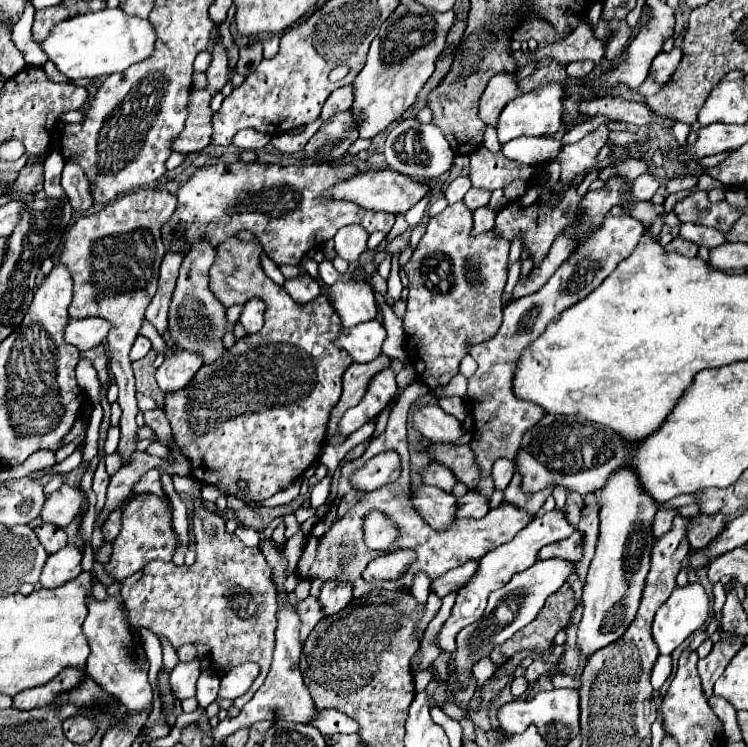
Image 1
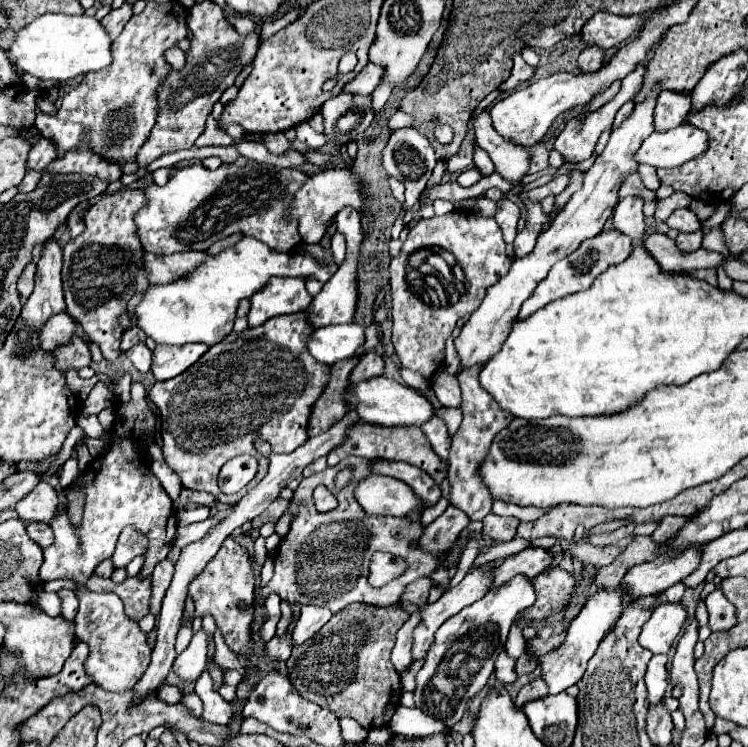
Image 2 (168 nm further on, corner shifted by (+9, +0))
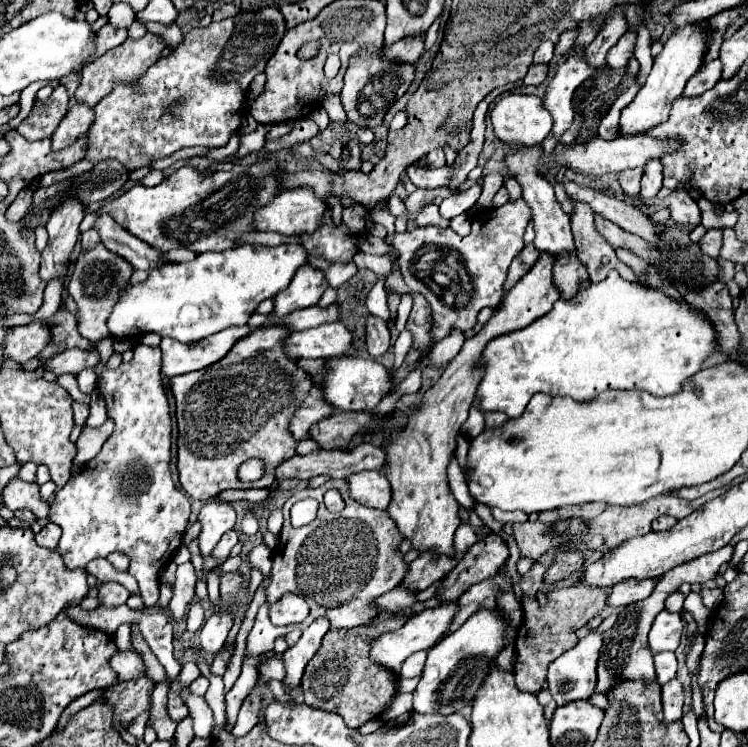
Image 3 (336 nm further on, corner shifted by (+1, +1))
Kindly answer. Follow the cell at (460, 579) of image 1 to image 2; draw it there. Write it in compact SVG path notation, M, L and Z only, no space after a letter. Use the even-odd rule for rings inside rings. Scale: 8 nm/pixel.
M431 578L415 580L413 584L409 584L405 588L405 594L403 594L401 602L413 602L417 606L423 606L423 604L427 604L427 598L429 598L429 592L431 592L433 586L435 586L435 582Z

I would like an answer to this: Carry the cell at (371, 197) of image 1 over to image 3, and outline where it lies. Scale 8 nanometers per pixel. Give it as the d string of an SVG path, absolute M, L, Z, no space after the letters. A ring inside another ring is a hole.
M303 187L303 189L283 191L279 195L275 195L273 203L267 203L265 207L261 207L261 211L257 211L257 215L253 219L253 229L255 231L277 231L281 235L311 233L319 227L325 209L327 209L327 205L313 195L313 189Z

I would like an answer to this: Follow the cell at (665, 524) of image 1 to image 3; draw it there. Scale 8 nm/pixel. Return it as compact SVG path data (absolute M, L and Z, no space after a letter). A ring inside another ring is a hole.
M573 585L573 587L561 587L553 589L547 593L547 603L539 605L537 599L529 599L523 595L521 609L523 609L523 623L519 627L517 639L515 639L515 665L513 665L513 675L515 683L519 689L537 693L541 691L545 677L547 677L547 667L551 661L555 661L561 653L577 645L577 635L573 633L575 629L585 627L597 613L601 613L607 605L607 593L609 589L599 589L599 587L587 587L587 585Z

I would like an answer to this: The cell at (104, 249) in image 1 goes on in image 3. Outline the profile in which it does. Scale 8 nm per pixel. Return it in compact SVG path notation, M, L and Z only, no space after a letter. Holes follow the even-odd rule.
M99 243L95 249L79 255L77 263L71 269L67 291L77 303L77 311L79 311L77 313L77 331L81 333L81 337L85 337L85 339L109 337L107 317L109 317L113 305L117 303L121 291L129 283L131 273L133 273L133 267L123 257L119 257L111 251L105 251L103 243Z

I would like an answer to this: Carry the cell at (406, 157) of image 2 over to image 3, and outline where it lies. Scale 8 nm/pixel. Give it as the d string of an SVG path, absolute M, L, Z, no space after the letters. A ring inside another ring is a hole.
M439 147L439 149L431 151L431 153L427 155L427 159L419 159L419 163L425 165L425 167L443 167L443 165L445 165L445 153L443 153L443 149Z

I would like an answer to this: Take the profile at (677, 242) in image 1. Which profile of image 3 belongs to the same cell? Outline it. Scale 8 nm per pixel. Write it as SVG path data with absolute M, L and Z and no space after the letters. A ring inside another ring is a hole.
M709 229L707 235L701 239L701 249L703 253L711 255L711 257L719 257L719 251L721 251L721 245L723 245L723 231L721 229Z

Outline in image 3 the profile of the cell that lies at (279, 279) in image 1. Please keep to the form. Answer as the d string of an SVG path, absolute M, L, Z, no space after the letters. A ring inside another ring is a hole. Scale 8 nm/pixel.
M181 247L181 249L174 249L166 252L162 255L162 260L164 262L181 263L192 261L197 257L197 254L186 247Z

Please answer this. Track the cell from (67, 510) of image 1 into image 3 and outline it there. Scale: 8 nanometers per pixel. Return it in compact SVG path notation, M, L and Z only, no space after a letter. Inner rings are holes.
M13 477L9 485L3 489L3 501L11 511L17 509L31 509L39 519L49 515L49 503L41 501L39 495L39 485L35 483L25 483L19 477Z

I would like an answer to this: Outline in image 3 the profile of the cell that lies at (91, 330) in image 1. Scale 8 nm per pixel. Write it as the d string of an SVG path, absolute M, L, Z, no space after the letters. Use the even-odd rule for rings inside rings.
M31 321L7 331L3 339L3 357L15 363L25 363L37 357L37 353L49 343L49 327L39 321Z

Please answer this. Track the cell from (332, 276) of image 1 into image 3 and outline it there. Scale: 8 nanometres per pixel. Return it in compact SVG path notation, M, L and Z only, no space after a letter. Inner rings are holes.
M295 243L279 245L279 247L241 245L227 251L199 253L193 261L187 263L167 263L159 269L153 269L143 283L133 283L125 287L119 303L115 303L107 319L109 333L113 337L137 337L141 333L151 331L161 337L179 339L181 343L193 343L217 331L223 331L231 325L245 325L247 319L255 313L257 305L269 297L275 297L279 291L287 289L295 271L305 263L307 263L307 251Z

